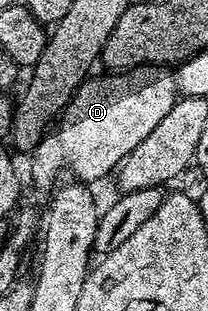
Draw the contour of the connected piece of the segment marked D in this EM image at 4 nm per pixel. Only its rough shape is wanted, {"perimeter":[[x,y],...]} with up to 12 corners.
{"perimeter":[[166,66],[86,78],[29,155],[65,169],[110,176],[171,111]]}

